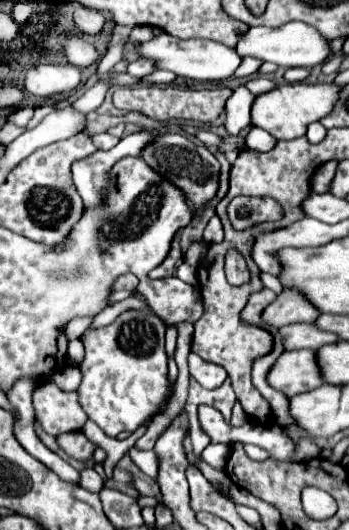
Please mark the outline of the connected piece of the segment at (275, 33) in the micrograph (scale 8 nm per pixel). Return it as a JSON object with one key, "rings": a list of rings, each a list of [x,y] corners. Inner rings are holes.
{"rings":[[[293,21],[293,23],[285,23],[281,27],[251,27],[247,35],[243,35],[239,39],[239,45],[235,47],[235,51],[241,57],[257,57],[263,61],[271,61],[277,63],[279,67],[315,67],[325,63],[331,57],[331,43],[329,39],[321,37],[321,33],[317,33],[317,29],[313,29],[313,25],[305,25],[301,21]]]}

